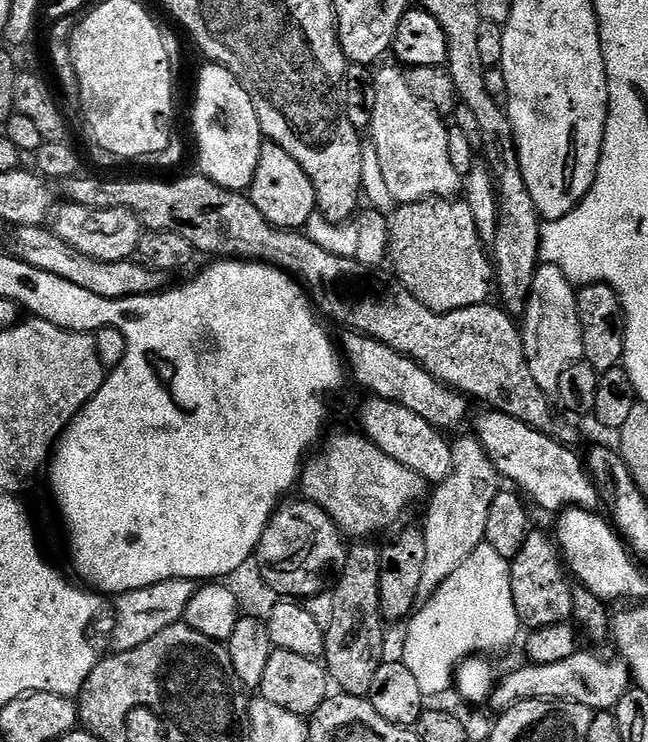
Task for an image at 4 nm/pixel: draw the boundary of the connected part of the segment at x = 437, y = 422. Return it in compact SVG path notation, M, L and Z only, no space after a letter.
M348 330L338 340L338 348L347 371L364 388L370 388L377 397L392 400L395 404L406 406L418 418L426 418L436 428L449 430L456 428L468 416L469 401L454 388L435 380L422 365L398 350L378 342L362 332Z

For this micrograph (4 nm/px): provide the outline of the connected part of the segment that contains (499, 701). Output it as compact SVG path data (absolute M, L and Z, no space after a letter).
M581 650L562 662L549 664L525 663L525 668L516 668L499 677L492 690L490 705L493 713L510 710L518 702L527 700L573 700L593 710L614 710L630 687L628 665L620 658L607 660L596 652Z

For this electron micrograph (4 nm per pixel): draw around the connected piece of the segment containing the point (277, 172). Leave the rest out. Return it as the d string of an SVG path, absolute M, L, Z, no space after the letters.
M271 142L260 145L250 199L252 205L258 210L258 214L262 214L266 222L279 228L303 229L310 216L318 210L314 182L310 182L306 170L302 170L302 166L298 166L298 162L294 162L294 158L290 158L290 154L282 150L282 146Z

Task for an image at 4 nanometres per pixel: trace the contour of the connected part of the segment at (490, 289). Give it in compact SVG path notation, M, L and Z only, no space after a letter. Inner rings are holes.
M425 198L414 202L413 204L400 204L397 207L396 213L391 213L390 223L388 226L388 233L390 234L390 264L393 264L394 275L401 284L406 286L406 290L410 290L410 294L414 294L414 298L418 298L418 302L425 304L430 310L435 312L453 312L454 310L462 310L463 308L469 308L475 304L483 304L489 299L490 294L494 292L494 264L490 259L489 253L484 253L484 244L482 241L482 233L478 230L478 226L475 225L474 213L470 210L470 206L467 204L464 198Z

